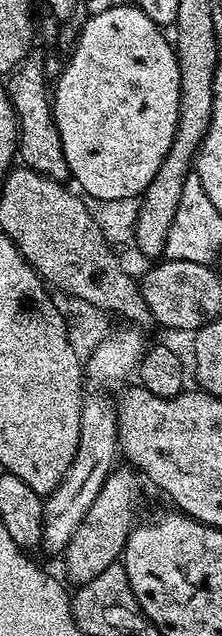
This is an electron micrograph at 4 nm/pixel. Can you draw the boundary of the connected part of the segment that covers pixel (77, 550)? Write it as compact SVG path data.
M131 465L122 466L113 469L106 484L102 484L102 492L98 492L94 504L90 504L90 512L86 512L82 524L78 524L78 532L74 532L63 555L62 561L68 565L68 574L76 584L94 580L94 576L106 572L106 568L117 565L128 542L128 536L134 529L134 523L137 521L136 501L140 498L142 478Z

